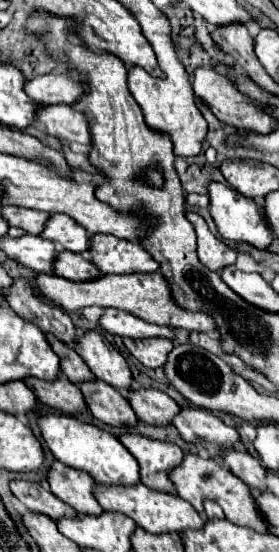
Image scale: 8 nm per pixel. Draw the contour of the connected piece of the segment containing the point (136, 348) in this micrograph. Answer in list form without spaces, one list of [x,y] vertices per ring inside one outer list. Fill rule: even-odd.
[[[123,340],[127,350],[145,366],[159,368],[167,362],[167,354],[173,350],[171,340]]]

